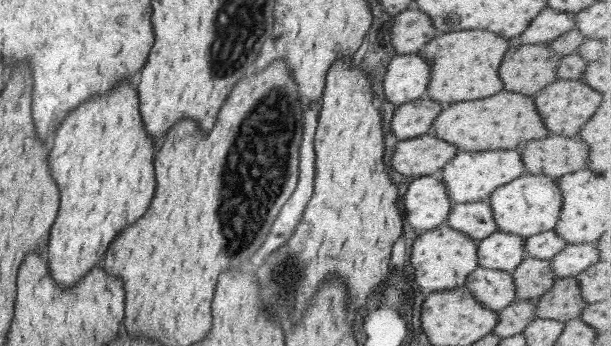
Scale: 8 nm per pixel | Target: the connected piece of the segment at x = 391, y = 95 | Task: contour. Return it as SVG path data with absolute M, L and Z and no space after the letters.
M417 53L396 55L389 60L383 77L382 91L388 102L399 106L426 96L430 65Z

